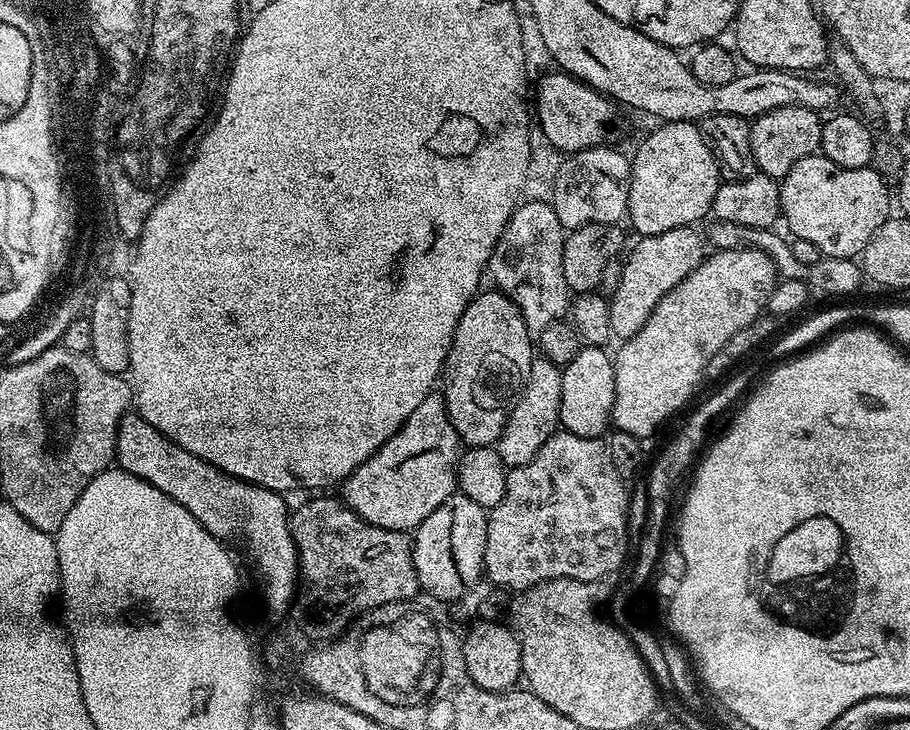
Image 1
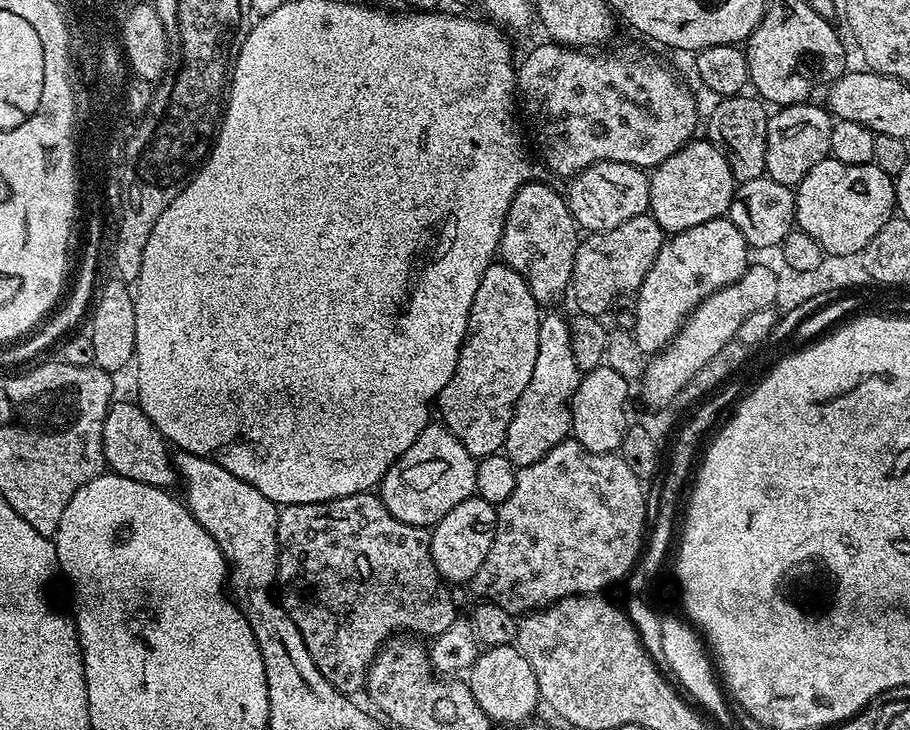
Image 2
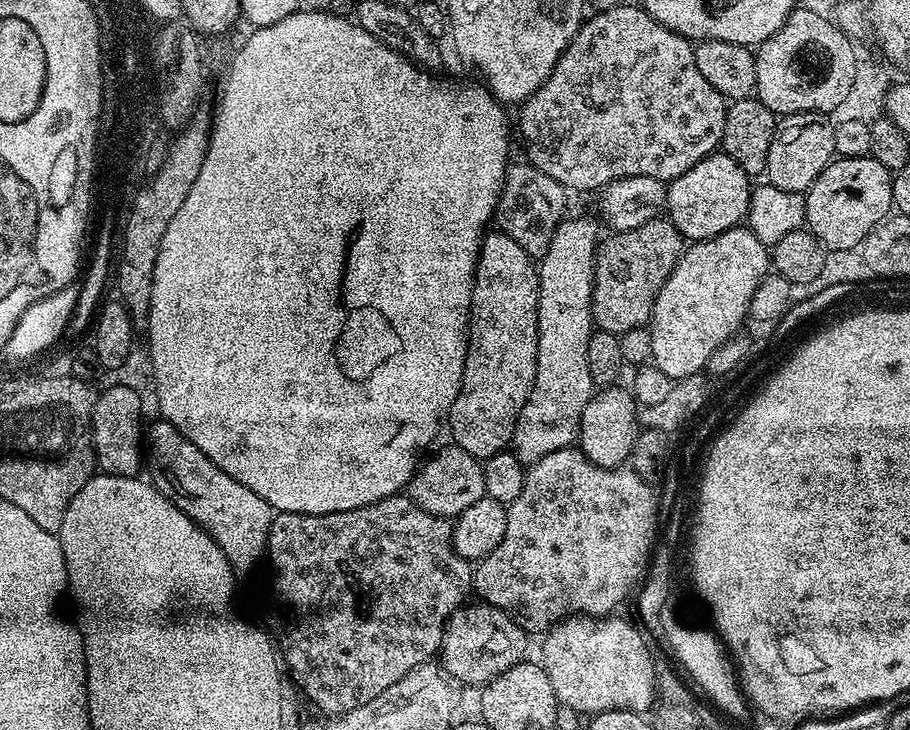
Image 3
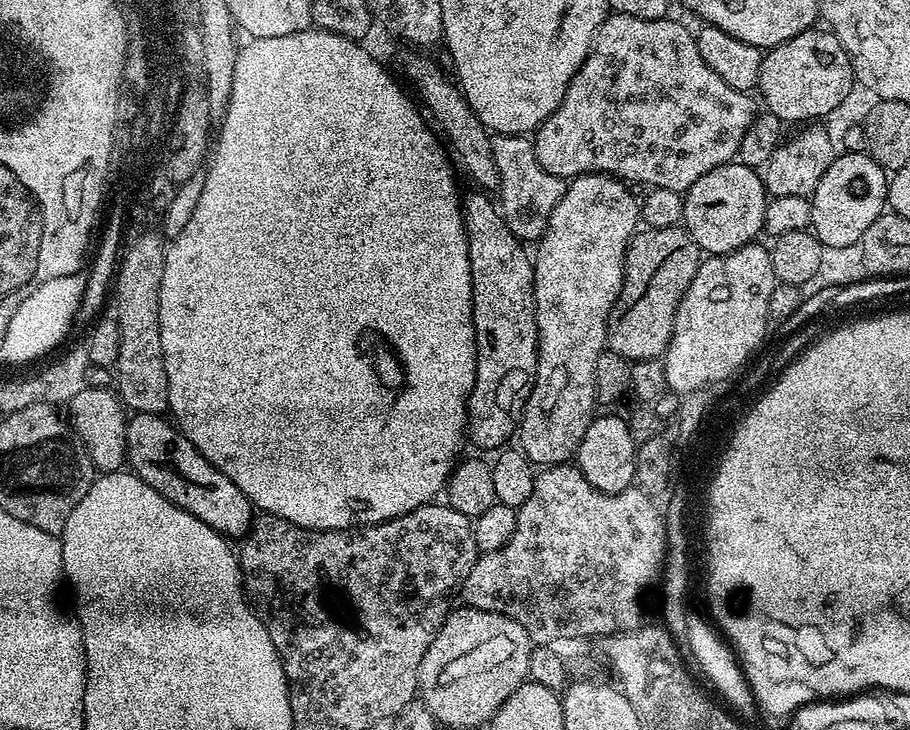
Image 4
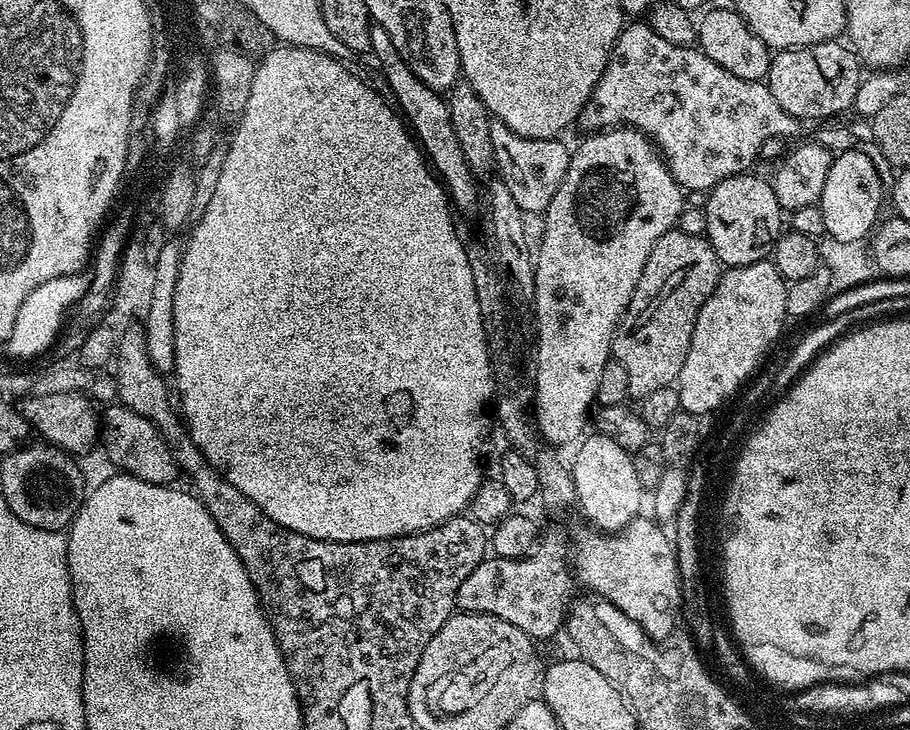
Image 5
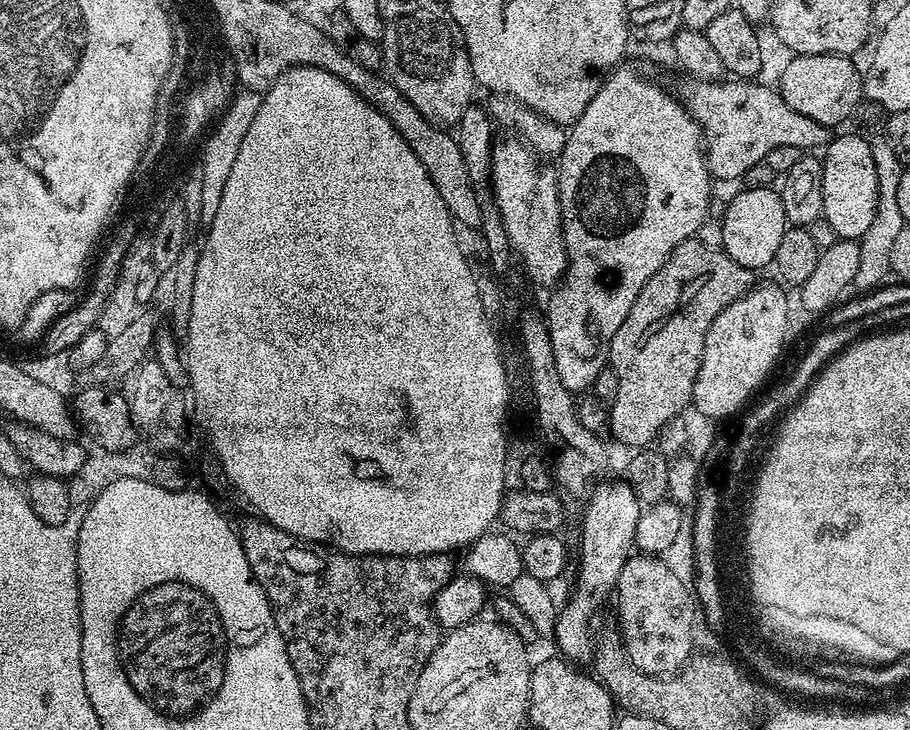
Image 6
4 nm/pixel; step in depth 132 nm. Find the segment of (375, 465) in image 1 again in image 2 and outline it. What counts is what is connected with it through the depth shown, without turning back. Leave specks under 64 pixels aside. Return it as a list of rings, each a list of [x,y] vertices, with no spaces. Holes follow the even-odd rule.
[[[432,422],[418,434],[414,446],[399,456],[386,470],[378,485],[380,501],[398,518],[410,526],[431,529],[458,502],[466,502],[476,490],[475,456],[467,452],[462,442],[443,423]]]

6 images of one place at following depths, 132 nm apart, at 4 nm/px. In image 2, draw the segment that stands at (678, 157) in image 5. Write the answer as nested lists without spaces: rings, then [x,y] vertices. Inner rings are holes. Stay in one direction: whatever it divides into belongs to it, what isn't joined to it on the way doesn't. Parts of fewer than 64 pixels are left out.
[[[547,42],[530,51],[528,56],[519,63],[517,67],[517,91],[524,110],[530,120],[530,126],[536,138],[538,150],[545,164],[556,174],[571,178],[581,170],[598,162],[626,162],[635,168],[651,170],[656,168],[670,154],[674,154],[678,149],[683,148],[689,140],[697,135],[696,132],[696,100],[692,97],[692,92],[659,60],[656,56],[644,56],[640,48],[624,48],[621,52],[608,52],[598,50],[595,52],[587,49],[568,48],[555,42]]]

